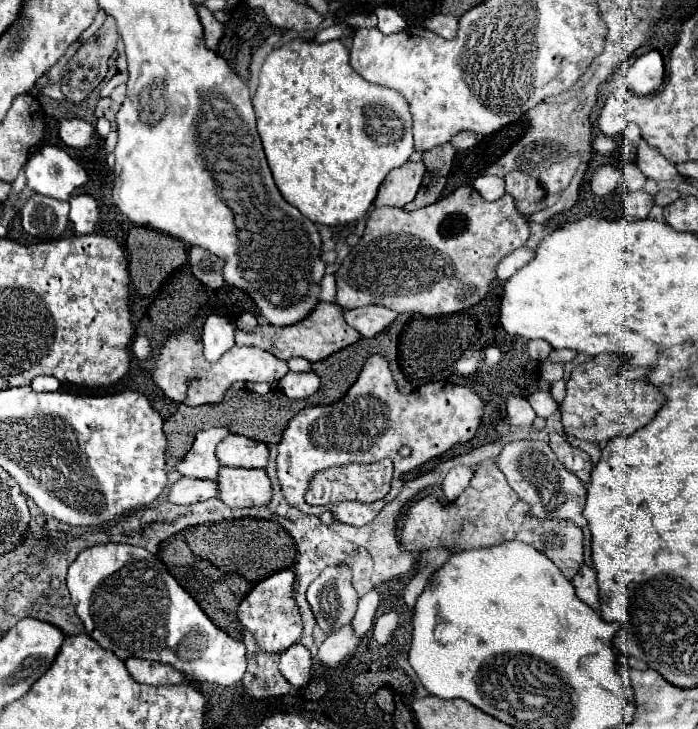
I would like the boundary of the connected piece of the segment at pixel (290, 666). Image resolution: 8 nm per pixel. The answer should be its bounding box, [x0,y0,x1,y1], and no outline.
[279,643,311,689]

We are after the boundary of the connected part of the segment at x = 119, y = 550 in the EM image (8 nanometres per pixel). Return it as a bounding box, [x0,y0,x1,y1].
[67,543,247,687]

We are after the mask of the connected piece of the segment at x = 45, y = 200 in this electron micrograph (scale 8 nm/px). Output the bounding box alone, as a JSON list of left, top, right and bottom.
[21,195,69,239]

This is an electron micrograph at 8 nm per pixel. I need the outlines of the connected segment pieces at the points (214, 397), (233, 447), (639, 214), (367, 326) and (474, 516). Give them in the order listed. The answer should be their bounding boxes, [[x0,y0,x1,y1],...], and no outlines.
[[153,333,289,405],[217,435,269,469],[619,191,653,219],[345,305,397,337],[403,459,583,581]]

